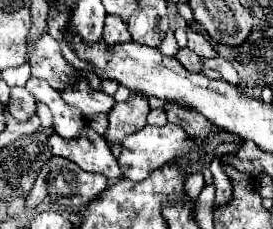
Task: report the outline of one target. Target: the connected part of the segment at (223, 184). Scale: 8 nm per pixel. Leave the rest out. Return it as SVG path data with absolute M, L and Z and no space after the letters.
M217 158L209 164L209 170L213 172L213 184L215 184L215 188L217 188L217 192L215 192L215 202L213 202L213 206L217 208L217 206L221 206L221 204L231 202L233 186L231 186L231 180L229 180L227 174L223 172L223 168L221 168L221 164L219 164Z

